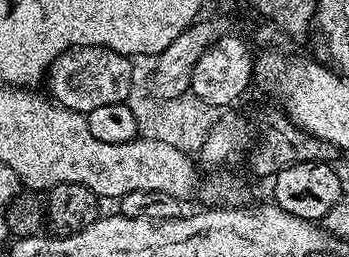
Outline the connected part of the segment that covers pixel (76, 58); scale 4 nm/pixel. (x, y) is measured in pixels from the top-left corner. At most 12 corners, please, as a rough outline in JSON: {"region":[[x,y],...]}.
{"region":[[74,47],[48,66],[60,106],[116,109],[132,63],[105,47]]}

